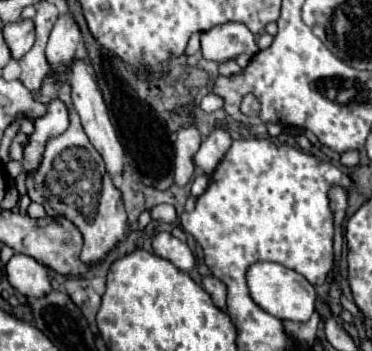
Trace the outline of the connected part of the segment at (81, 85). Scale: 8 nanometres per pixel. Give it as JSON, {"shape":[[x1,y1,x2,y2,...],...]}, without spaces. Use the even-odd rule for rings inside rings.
{"shape":[[73,58,71,66,69,66,69,86,71,86,71,100,73,100,73,108,77,110,77,114,81,116,81,124,91,140,91,144,99,150,99,154,103,156,107,170,113,178,117,178,123,172,123,146,115,134,115,128,109,120,107,114,107,106,103,102,103,96,99,92,97,80,93,78,93,74,89,72,89,62,85,58]]}

